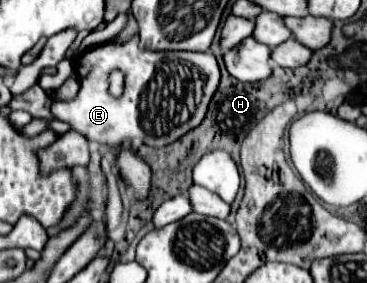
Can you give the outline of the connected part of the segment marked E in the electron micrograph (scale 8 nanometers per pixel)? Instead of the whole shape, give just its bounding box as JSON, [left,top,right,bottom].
[51,34,221,148]

